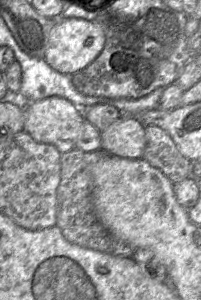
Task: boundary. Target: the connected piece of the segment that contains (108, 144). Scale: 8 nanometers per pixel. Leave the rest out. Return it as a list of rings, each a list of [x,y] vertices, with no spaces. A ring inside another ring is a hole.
[[[122,115],[100,133],[101,149],[118,157],[140,159],[146,147],[145,126],[134,116]]]

